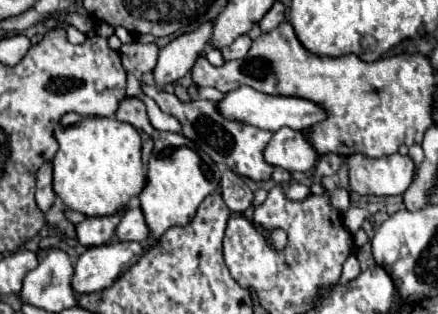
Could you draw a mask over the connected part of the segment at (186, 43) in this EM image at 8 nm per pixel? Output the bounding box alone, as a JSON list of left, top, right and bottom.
[153,21,213,87]

